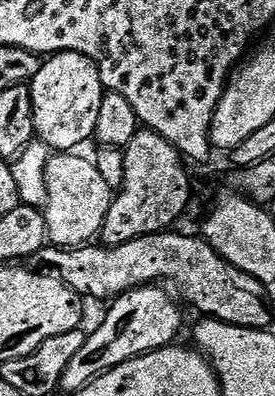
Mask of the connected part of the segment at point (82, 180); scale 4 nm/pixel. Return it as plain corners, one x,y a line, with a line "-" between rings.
60,152
47,162
48,203
43,211
49,243
77,249
91,243
100,233
114,192
99,175
96,164
74,152

